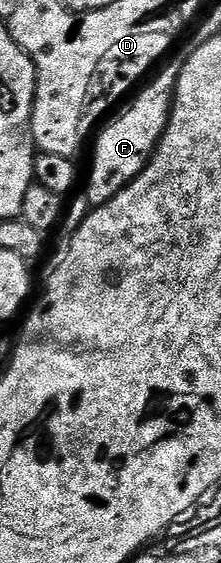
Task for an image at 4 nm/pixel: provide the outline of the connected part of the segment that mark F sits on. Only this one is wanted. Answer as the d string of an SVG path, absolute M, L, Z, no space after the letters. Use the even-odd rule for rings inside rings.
M171 63L164 64L158 70L154 80L145 87L148 88L138 95L131 107L116 121L108 120L98 130L94 138L94 141L96 140L95 158L91 161L91 174L87 177L88 206L94 207L109 203L113 195L117 195L129 182L137 179L137 175L141 175L144 167L151 162L151 156L155 154L159 140L163 138L167 124L171 122L171 106L175 95L176 80L176 66L171 66Z

